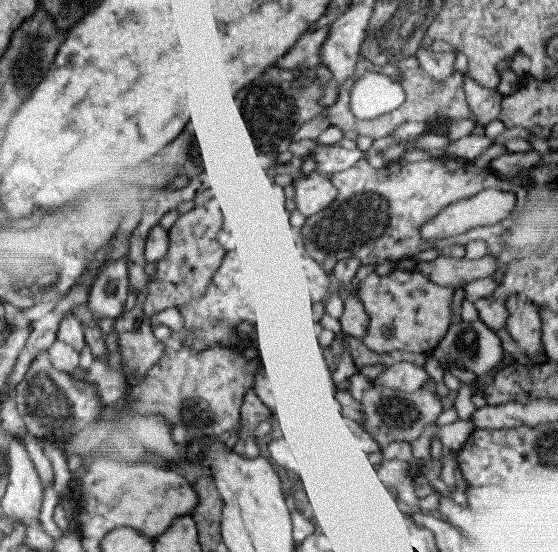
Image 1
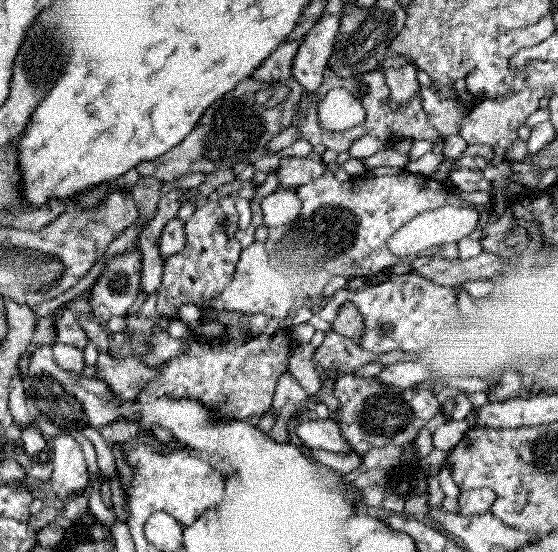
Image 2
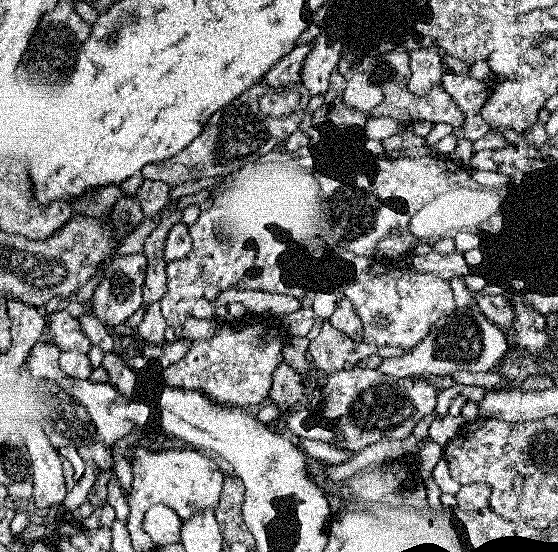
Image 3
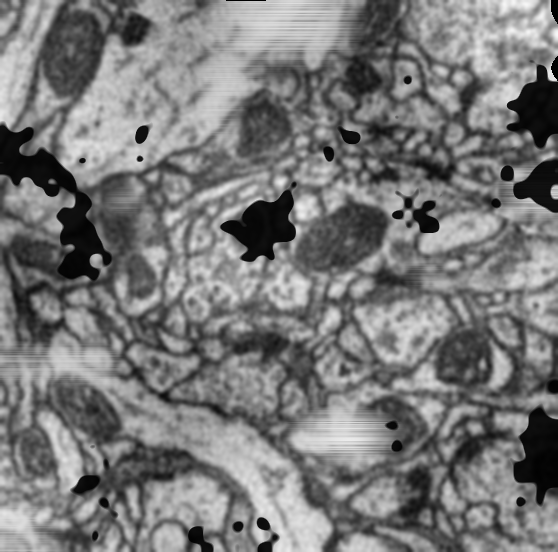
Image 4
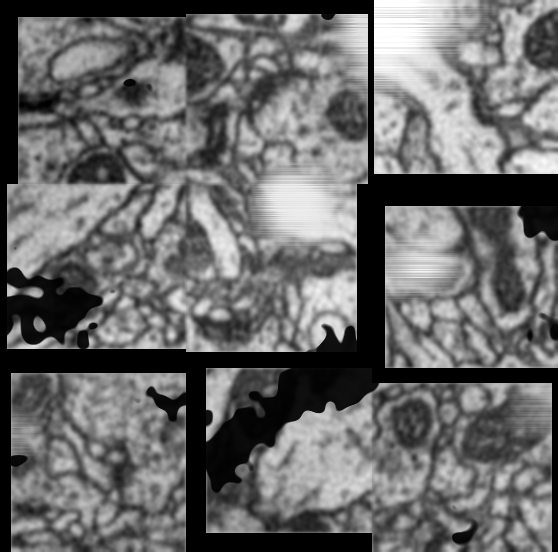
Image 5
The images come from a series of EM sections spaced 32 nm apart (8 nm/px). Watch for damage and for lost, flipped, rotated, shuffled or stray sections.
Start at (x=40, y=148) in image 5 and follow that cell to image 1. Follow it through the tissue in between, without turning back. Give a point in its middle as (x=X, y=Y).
(x=404, y=312)

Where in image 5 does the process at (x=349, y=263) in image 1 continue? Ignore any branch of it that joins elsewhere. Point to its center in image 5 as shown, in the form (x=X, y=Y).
(x=503, y=480)

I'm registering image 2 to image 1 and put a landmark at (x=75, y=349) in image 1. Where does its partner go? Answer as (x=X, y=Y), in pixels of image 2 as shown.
(x=78, y=349)

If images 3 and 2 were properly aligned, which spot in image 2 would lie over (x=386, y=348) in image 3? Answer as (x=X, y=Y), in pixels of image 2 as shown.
(x=390, y=354)

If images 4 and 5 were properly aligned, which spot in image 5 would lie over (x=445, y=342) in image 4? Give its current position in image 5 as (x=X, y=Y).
(x=77, y=168)

